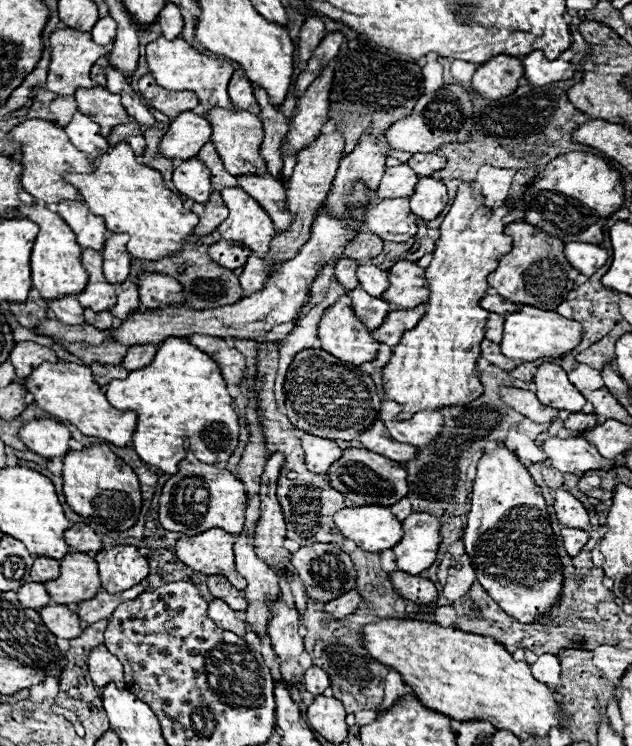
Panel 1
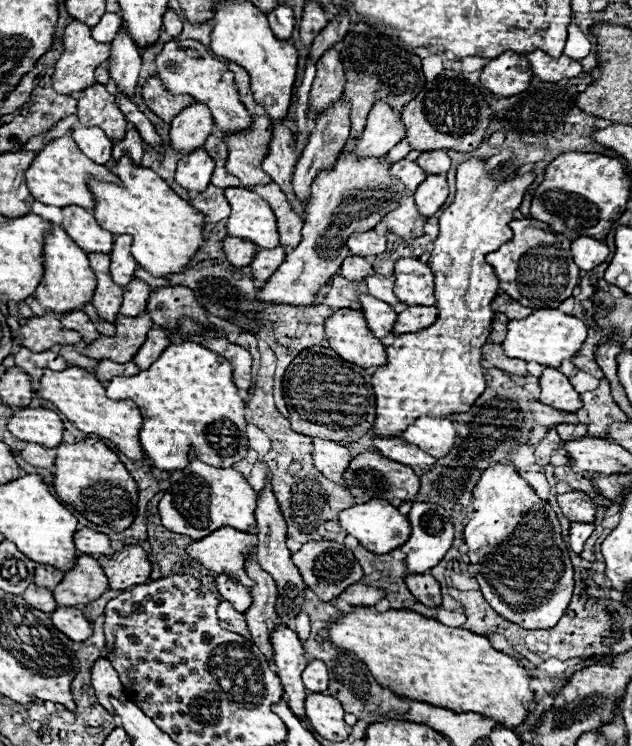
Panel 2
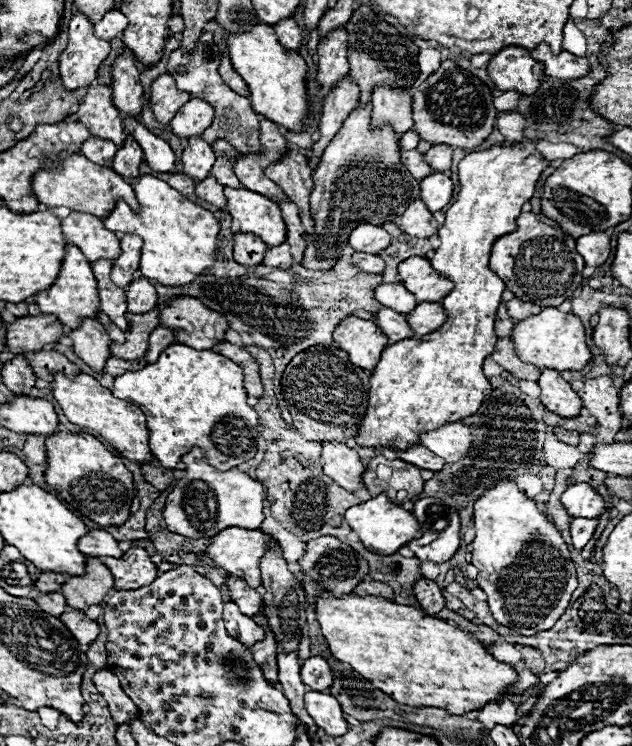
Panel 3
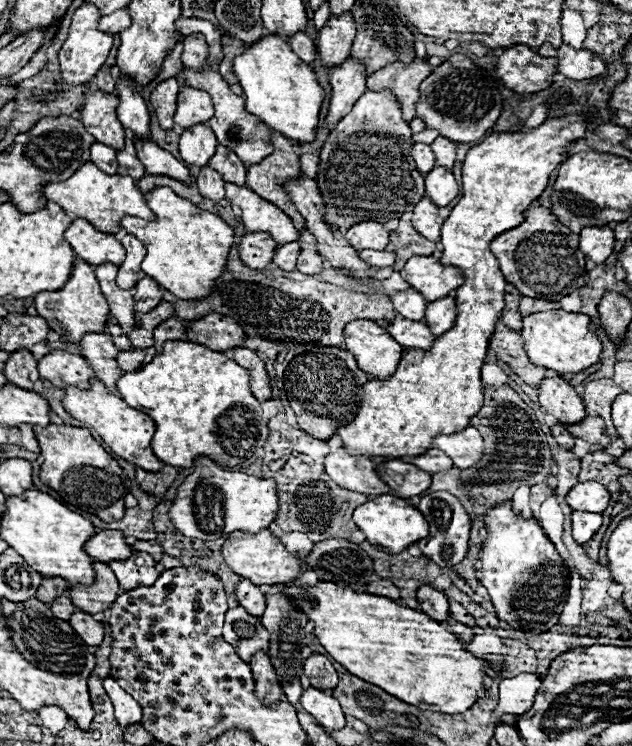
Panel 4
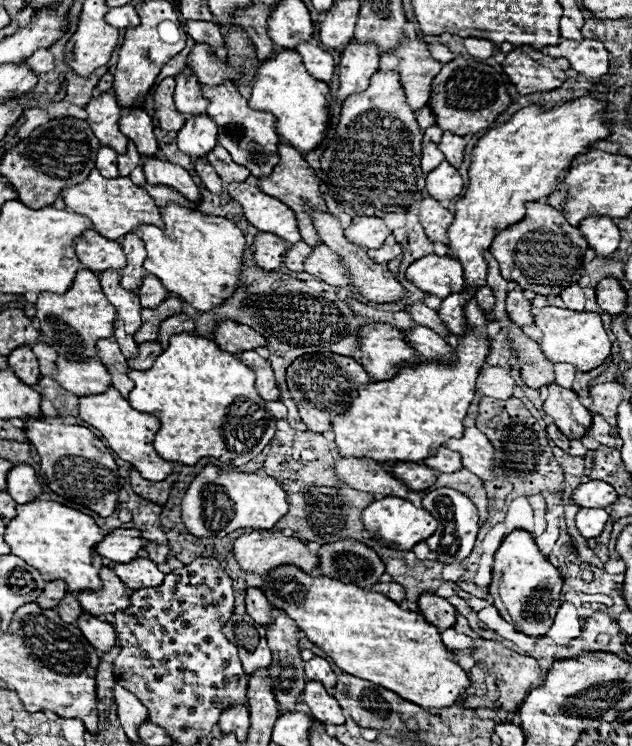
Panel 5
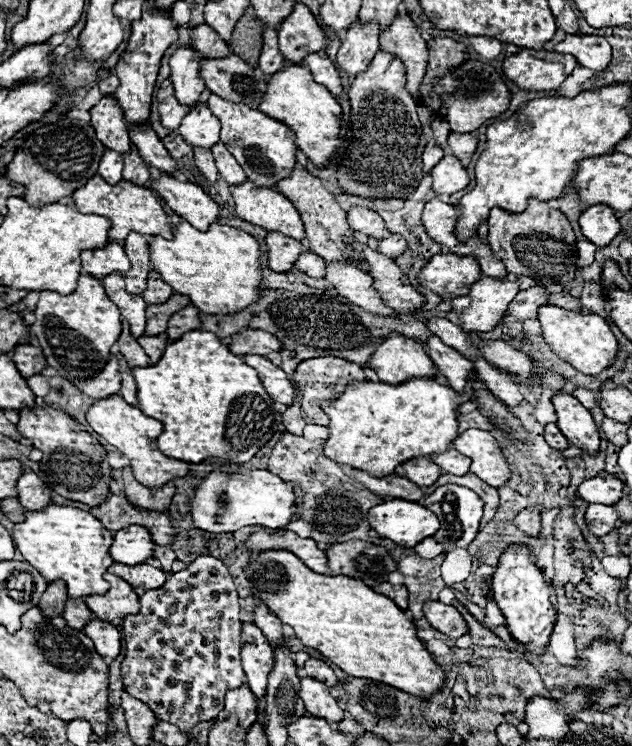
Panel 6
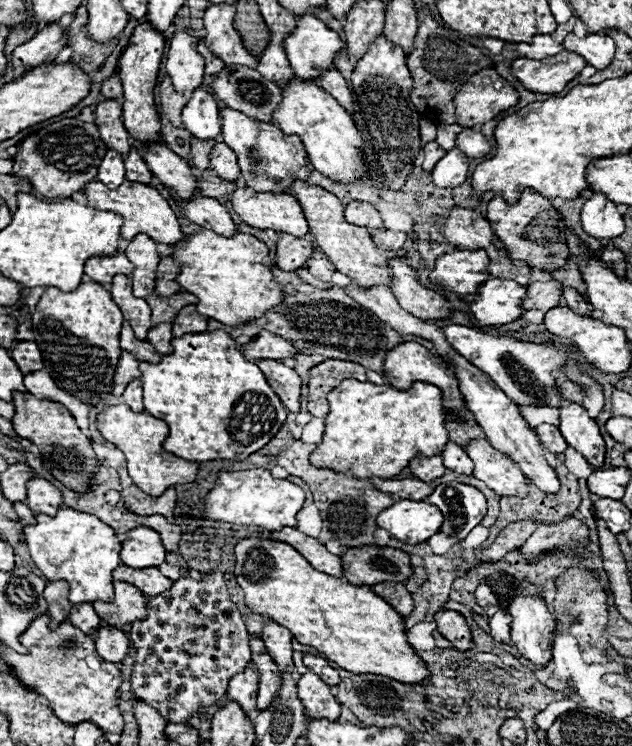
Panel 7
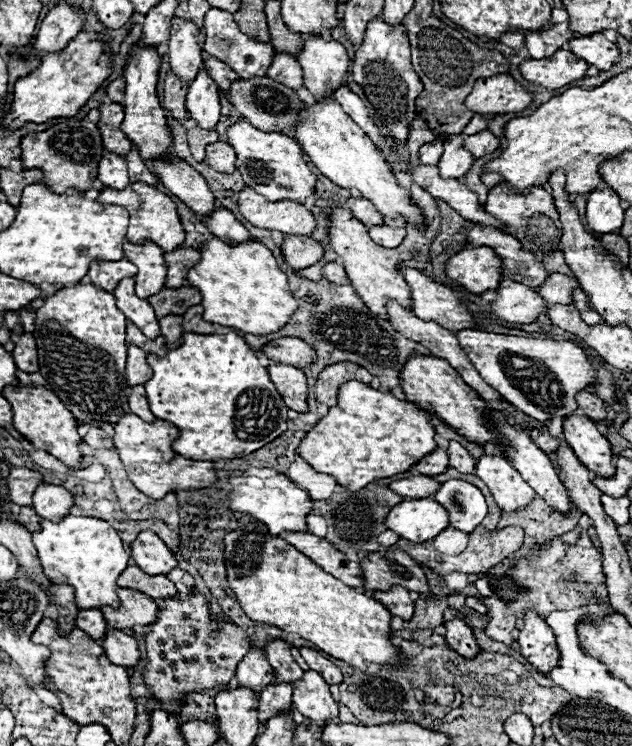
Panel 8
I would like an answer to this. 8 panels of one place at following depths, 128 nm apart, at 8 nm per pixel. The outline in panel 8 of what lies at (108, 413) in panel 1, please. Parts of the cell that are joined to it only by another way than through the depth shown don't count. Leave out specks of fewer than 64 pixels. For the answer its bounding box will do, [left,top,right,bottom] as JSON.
[114,414,218,500]

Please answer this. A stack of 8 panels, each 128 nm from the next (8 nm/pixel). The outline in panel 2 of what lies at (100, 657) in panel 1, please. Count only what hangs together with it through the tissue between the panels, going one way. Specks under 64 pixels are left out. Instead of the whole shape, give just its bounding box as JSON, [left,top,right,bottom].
[92,658,126,714]

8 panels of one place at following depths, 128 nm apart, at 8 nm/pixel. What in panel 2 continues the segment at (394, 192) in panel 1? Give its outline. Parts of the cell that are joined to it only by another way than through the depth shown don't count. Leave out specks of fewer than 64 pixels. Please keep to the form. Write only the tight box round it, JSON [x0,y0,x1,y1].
[390,158,426,192]

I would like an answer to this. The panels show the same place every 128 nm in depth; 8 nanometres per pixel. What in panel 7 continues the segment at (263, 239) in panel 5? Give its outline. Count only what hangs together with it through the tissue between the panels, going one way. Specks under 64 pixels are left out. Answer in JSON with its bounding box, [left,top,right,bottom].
[276,234,314,272]

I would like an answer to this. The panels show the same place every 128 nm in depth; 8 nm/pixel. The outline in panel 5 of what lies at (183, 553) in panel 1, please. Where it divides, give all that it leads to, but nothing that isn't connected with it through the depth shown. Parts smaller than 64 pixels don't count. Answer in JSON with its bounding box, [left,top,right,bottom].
[234,530,318,574]

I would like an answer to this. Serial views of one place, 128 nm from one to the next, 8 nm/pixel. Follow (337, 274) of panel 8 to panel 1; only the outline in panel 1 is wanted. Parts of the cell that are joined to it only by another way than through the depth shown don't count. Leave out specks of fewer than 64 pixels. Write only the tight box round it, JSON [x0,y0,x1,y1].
[240,254,270,296]

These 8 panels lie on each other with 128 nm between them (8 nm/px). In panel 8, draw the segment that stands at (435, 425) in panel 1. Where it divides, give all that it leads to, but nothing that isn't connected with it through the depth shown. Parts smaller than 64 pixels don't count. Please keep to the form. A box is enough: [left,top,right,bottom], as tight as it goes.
[476,456,536,512]

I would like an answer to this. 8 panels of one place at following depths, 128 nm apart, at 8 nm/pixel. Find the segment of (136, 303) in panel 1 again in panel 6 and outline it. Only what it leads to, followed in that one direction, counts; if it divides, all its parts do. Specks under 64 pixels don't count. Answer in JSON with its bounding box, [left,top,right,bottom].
[142,272,174,304]

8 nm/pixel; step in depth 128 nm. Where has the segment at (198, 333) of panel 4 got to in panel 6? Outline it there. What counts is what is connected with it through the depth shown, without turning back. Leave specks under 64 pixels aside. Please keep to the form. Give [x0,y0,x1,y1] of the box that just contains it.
[228,330,282,356]

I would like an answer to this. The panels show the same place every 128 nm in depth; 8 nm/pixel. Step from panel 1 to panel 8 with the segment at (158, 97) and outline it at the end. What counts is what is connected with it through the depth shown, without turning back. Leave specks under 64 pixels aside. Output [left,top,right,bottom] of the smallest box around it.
[164,72,190,122]

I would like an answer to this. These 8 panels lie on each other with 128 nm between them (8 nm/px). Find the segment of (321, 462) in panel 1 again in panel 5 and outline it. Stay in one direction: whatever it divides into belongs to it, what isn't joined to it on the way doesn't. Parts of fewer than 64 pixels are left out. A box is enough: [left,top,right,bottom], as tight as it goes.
[336,458,410,498]

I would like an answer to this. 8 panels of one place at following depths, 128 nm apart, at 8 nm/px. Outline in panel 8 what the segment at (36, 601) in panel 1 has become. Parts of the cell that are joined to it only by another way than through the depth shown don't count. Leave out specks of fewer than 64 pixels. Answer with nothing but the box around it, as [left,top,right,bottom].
[76,608,108,640]

